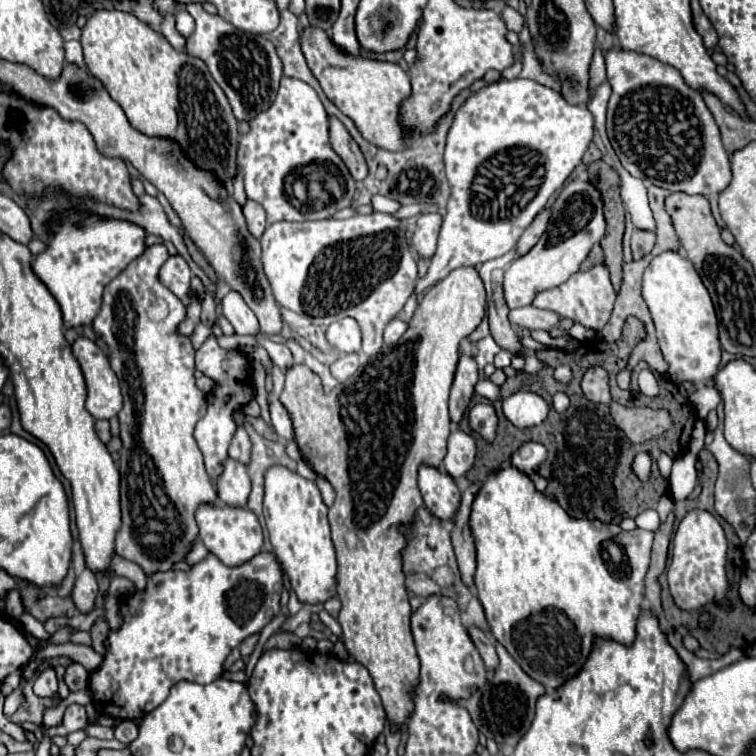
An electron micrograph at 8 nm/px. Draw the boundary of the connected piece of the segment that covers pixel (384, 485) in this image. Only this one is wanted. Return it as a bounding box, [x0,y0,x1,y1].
[280,267,486,731]

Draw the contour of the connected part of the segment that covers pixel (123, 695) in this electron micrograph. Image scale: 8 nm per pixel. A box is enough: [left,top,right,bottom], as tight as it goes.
[88,551,282,721]

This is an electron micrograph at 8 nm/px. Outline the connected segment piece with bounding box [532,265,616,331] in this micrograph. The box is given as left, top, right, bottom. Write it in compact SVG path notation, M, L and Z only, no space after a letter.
M596 265L588 271L582 273L574 273L566 283L550 289L550 291L542 291L536 295L536 299L532 301L532 307L538 309L550 309L554 313L558 313L560 317L568 317L576 323L582 323L588 329L600 331L612 313L614 307L614 299L616 299L616 291L610 283L610 273L606 269L606 265Z

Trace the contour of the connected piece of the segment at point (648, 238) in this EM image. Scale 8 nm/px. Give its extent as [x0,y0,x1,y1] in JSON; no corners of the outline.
[632,231,656,261]

